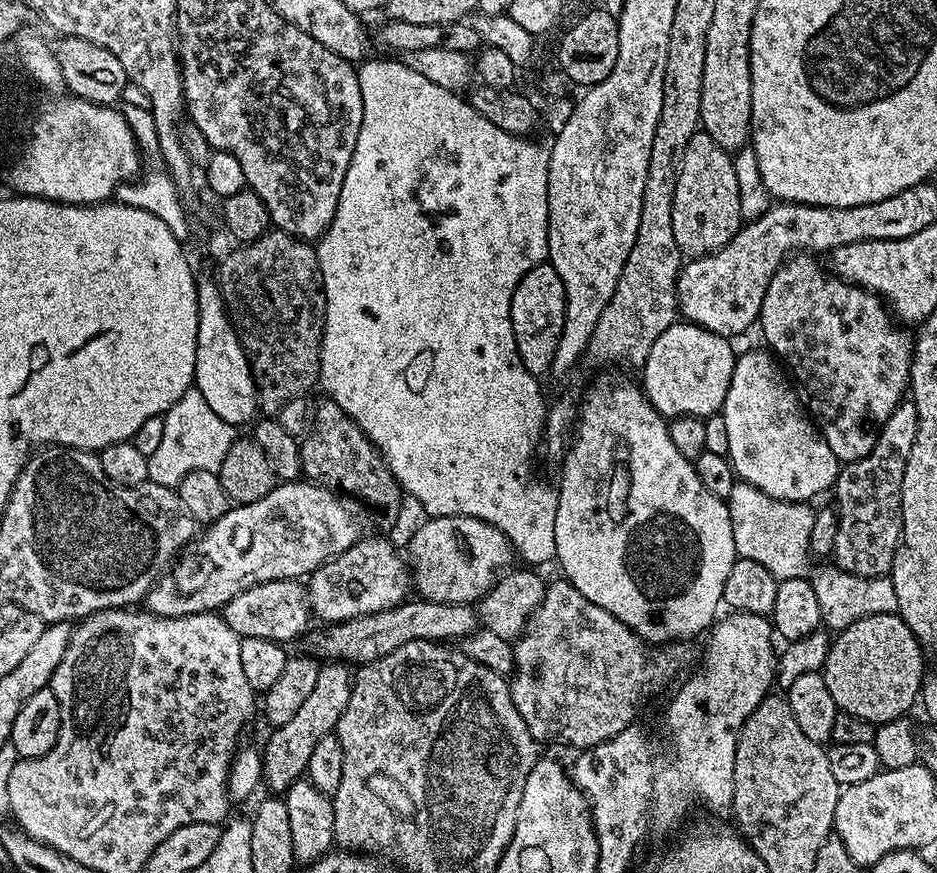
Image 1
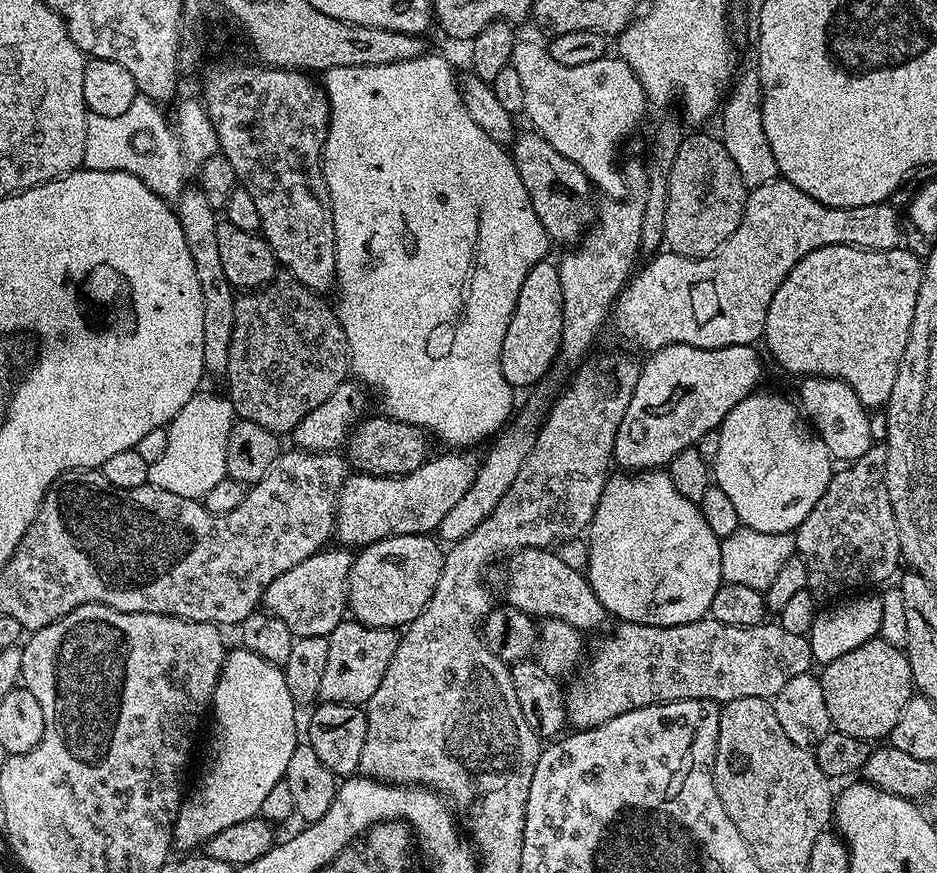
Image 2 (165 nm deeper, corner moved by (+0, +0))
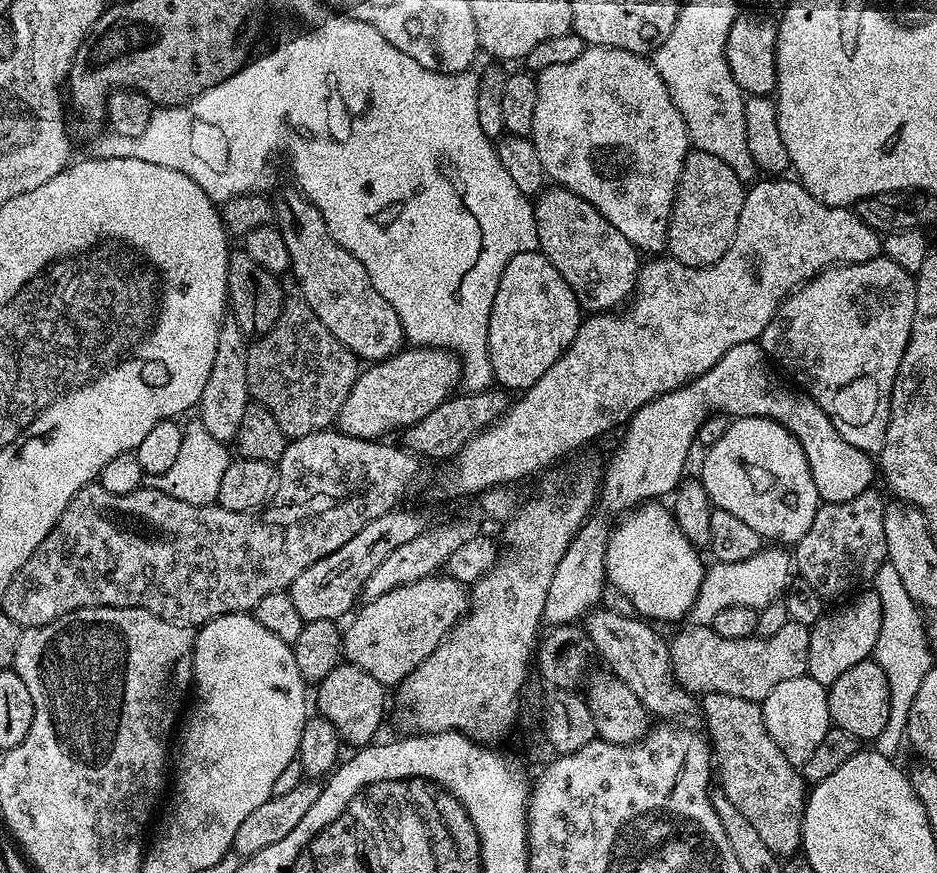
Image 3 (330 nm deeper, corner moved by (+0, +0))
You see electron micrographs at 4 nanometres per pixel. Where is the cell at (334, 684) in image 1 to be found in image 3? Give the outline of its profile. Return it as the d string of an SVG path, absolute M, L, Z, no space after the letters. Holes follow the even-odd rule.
M433 574L364 603L347 621L348 628L346 624L343 629L343 659L366 670L370 678L378 678L380 684L398 686L438 650L440 643L452 633L453 626L467 614L470 592L447 574Z

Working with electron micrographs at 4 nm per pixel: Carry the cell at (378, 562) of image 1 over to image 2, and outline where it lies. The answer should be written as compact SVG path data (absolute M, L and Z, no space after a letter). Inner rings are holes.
M431 535L391 536L376 540L355 553L348 575L348 606L351 619L371 628L403 629L422 610L442 578L445 549Z

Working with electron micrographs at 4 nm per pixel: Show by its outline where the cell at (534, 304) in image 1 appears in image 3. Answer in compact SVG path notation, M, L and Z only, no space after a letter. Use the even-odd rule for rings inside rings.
M539 250L514 254L514 258L510 258L510 262L506 262L506 270L502 270L502 282L498 282L498 294L494 294L494 306L490 310L488 349L490 350L490 362L492 363L492 375L495 383L504 390L513 390L512 388L523 390L534 386L534 382L538 382L538 378L542 378L542 374L546 374L546 370L550 370L550 366L554 366L554 362L558 362L558 358L562 358L562 354L570 346L570 342L574 342L574 338L580 329L581 319L582 309L580 303L576 301L574 290L570 290L566 278L562 278L562 274L558 274L558 270L554 270L550 258L546 258L543 252Z

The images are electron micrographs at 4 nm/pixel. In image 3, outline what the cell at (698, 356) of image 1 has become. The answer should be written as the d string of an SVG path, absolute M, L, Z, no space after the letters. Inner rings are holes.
M759 343L739 344L734 350L726 350L706 374L646 402L646 406L631 416L604 476L602 472L598 507L584 521L566 548L566 554L562 554L562 562L558 562L554 570L550 594L546 594L545 625L583 621L603 601L606 587L604 559L610 535L608 516L619 517L633 511L641 502L656 502L664 498L660 496L671 497L680 481L685 479L688 451L694 448L698 430L708 416L716 413L729 418L757 416L777 420L786 426L806 454L814 486L823 503L845 504L873 487L872 479L878 476L873 457L858 450L858 446L850 446L850 442L834 430L834 422L826 418L822 406L791 383L783 384L772 373L771 367L773 365Z

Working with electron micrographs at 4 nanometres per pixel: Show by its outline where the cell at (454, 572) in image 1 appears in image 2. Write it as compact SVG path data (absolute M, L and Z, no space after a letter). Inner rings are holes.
M523 548L521 552L515 553L507 561L508 585L504 588L504 596L513 608L521 608L533 618L558 618L562 622L570 622L582 634L588 634L595 628L600 628L606 621L606 613L602 602L594 594L594 590L588 585L587 575L576 568L571 568L560 556L555 556L555 551L547 548Z

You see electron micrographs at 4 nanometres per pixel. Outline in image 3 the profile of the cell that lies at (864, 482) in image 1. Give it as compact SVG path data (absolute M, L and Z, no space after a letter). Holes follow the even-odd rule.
M876 490L858 494L858 498L845 504L821 503L820 509L814 514L814 522L810 522L810 530L806 530L806 534L802 534L802 538L794 545L794 568L799 579L810 582L810 586L814 586L814 590L818 590L818 594L825 598L847 597L855 584L860 584L863 580L871 581L888 559L884 529L885 503L885 497L880 497Z

